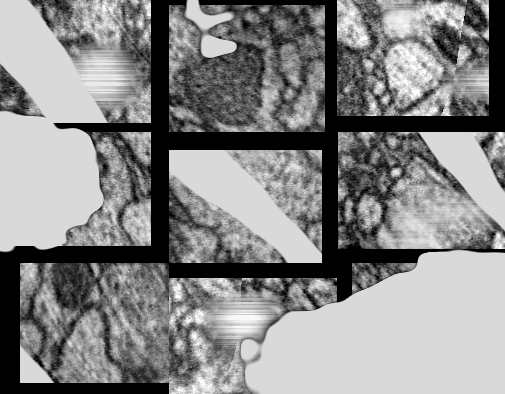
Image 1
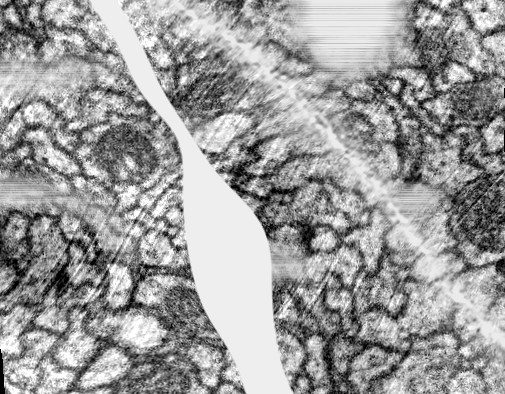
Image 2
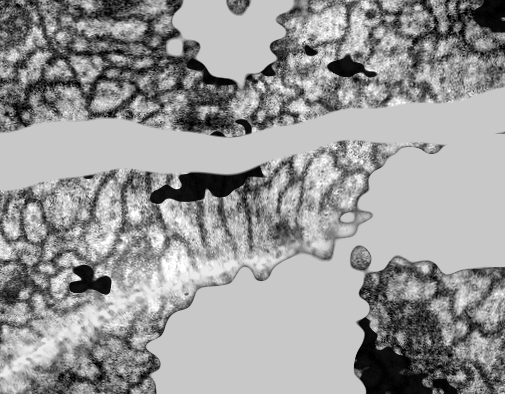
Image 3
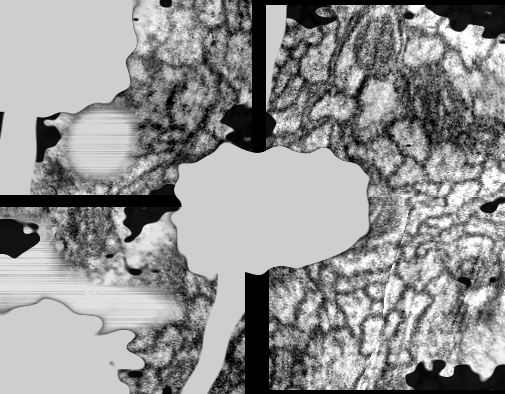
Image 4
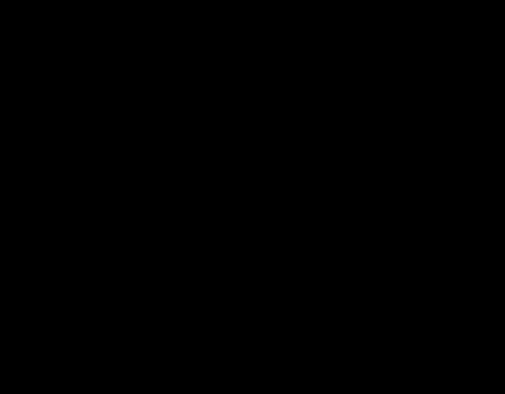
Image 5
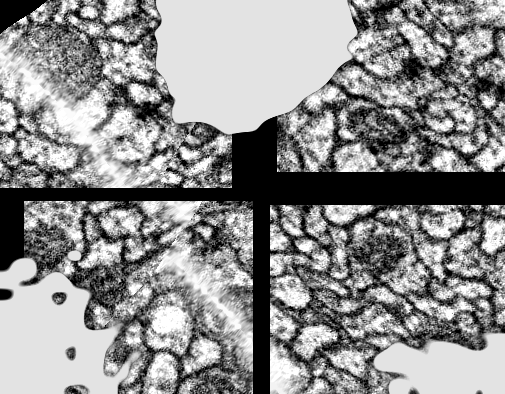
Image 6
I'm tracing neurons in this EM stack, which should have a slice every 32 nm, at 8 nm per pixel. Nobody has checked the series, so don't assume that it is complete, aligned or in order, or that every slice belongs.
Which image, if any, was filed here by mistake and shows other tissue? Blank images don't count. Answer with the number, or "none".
1

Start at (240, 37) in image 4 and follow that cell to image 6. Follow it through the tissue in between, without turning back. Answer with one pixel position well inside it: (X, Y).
(48, 240)

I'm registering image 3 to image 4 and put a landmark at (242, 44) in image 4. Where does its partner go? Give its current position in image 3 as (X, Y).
(451, 48)

